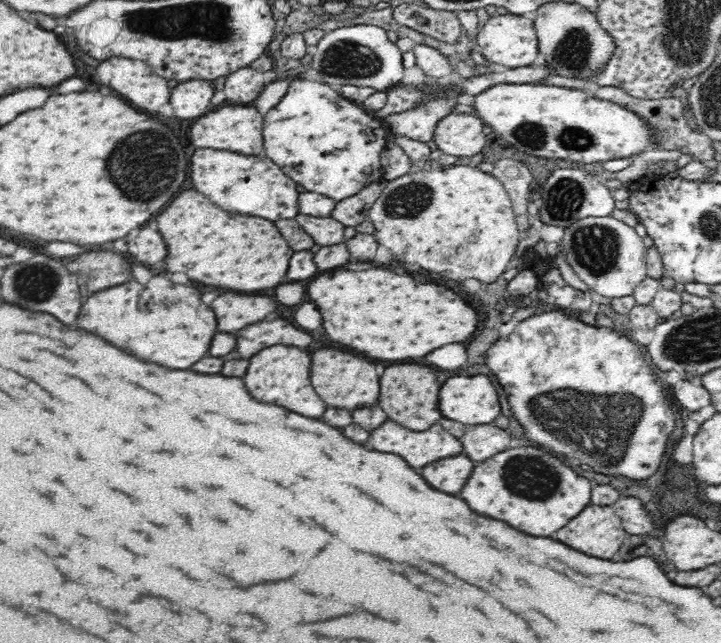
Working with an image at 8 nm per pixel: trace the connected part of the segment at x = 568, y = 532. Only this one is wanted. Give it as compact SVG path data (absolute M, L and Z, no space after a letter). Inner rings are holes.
M588 506L578 518L574 518L566 528L556 532L560 542L572 542L568 546L596 556L610 560L622 544L618 544L626 536L622 532L620 518L614 514L612 508Z

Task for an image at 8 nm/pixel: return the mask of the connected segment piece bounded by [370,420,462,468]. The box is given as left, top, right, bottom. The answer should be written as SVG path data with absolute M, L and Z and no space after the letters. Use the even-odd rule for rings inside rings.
M388 420L380 428L372 430L370 444L378 452L400 454L408 458L406 462L410 462L410 466L418 468L462 452L460 440L448 434L440 424L434 424L430 426L430 430L424 432L410 432L400 424Z

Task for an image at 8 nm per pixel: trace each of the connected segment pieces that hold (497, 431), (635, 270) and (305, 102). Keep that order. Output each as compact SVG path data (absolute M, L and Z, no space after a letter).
M488 424L488 426L468 426L468 430L460 440L464 444L464 454L470 456L470 460L482 462L502 450L508 450L512 437L502 428Z
M588 216L564 228L558 248L566 255L568 264L588 288L608 298L633 295L636 286L647 276L645 256L647 248L634 227L608 216Z
M298 79L290 82L286 96L278 103L278 106L271 108L264 116L264 150L270 160L274 160L284 174L293 178L300 186L304 186L306 191L315 192L334 199L336 202L344 200L349 196L354 196L359 190L367 187L370 183L385 182L383 178L383 168L381 165L381 152L385 148L387 138L392 135L391 126L382 117L370 115L361 105L353 103L344 98L339 89L331 87L326 83L310 82L310 80Z

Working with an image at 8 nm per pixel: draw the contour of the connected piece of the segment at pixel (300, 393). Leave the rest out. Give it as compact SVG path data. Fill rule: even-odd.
M270 346L250 358L250 368L242 380L258 402L278 404L308 418L318 418L326 410L326 404L310 384L310 350L300 350L296 346Z

